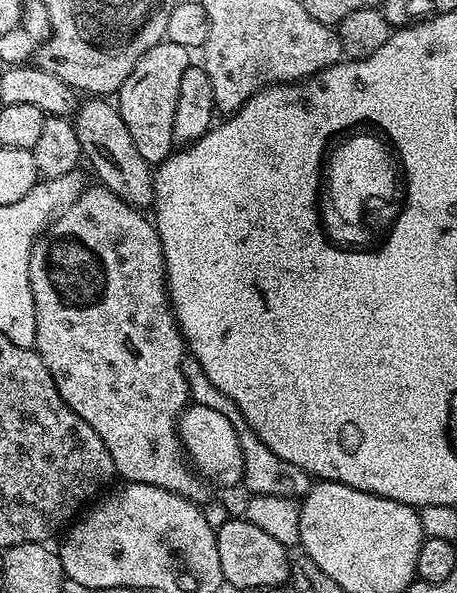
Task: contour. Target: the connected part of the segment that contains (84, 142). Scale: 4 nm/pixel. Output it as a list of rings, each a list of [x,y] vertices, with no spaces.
[[[88,96],[74,111],[74,125],[78,132],[78,144],[83,161],[92,165],[93,172],[100,177],[97,178],[99,185],[114,192],[114,196],[137,208],[151,207],[154,202],[153,167],[146,160],[142,160],[138,148],[134,148],[134,140],[130,140],[130,128],[126,128],[119,109],[108,102],[111,101],[100,96]]]

